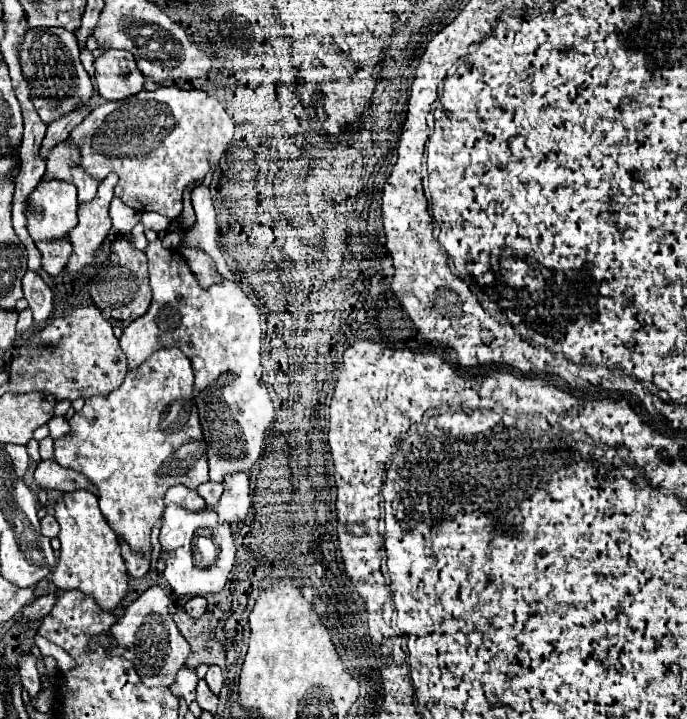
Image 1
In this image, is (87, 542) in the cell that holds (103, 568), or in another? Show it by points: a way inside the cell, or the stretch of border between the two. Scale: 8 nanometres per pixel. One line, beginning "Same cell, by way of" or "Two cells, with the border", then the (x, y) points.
Same cell, by way of (88, 558)

